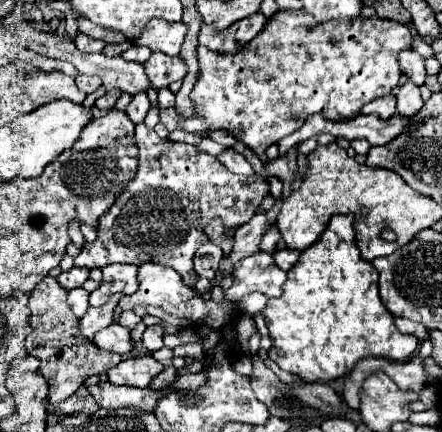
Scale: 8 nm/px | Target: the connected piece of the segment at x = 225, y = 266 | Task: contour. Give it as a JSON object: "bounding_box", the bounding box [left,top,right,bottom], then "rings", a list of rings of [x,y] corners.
{"bounding_box":[216,212,270,282],"rings":[[[258,212],[252,216],[250,222],[242,224],[236,228],[236,236],[234,236],[234,248],[232,248],[232,254],[226,262],[220,264],[220,270],[216,274],[216,282],[220,282],[220,274],[230,274],[234,264],[238,260],[242,260],[242,256],[248,256],[250,252],[256,252],[258,250],[258,244],[264,236],[264,232],[270,228],[268,224],[268,218],[266,218],[266,212]]]}

